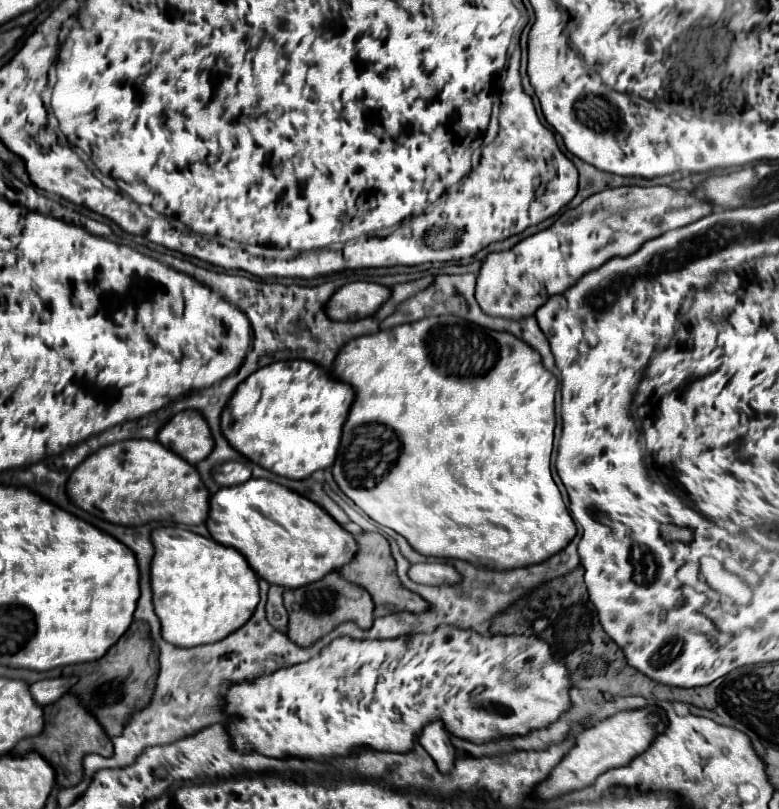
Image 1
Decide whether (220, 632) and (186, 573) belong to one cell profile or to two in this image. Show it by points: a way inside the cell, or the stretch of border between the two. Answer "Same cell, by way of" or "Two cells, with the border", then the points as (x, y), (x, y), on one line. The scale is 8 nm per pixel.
Same cell, by way of (217, 636), (206, 631), (182, 587)

